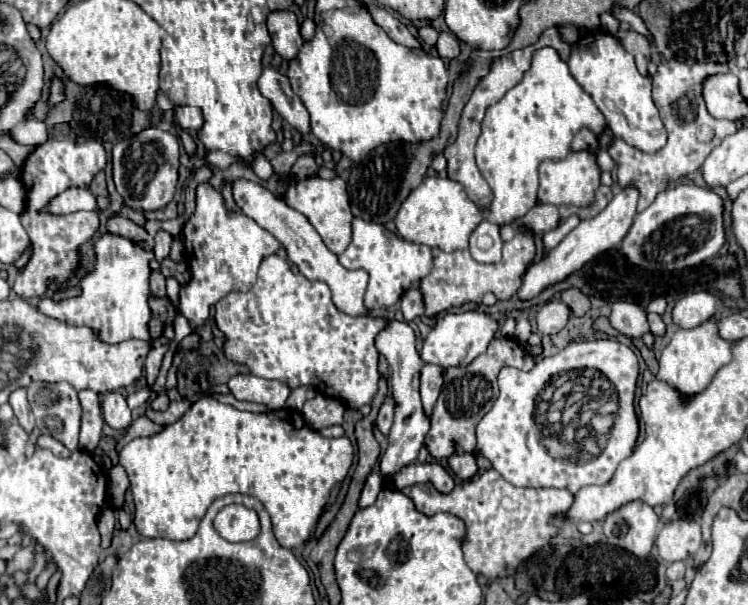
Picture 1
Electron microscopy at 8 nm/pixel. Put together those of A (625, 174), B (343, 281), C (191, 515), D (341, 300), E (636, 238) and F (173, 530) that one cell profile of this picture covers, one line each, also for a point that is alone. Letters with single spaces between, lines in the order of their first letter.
A
B D
C F
E

